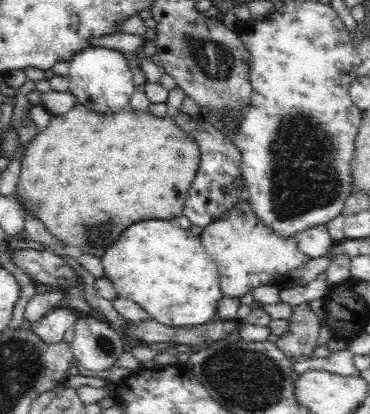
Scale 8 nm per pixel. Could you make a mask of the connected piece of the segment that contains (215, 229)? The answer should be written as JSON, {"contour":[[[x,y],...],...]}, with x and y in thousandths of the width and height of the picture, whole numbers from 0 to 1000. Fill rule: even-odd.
{"contour":[[[638,478],[622,507],[562,536],[538,570],[551,604],[584,633],[605,717],[649,722],[697,691],[751,691],[795,655],[843,628],[805,601],[795,572],[757,572],[703,531],[670,483]]]}

